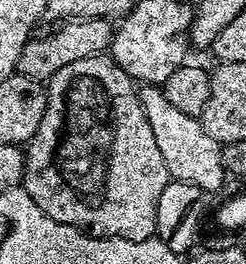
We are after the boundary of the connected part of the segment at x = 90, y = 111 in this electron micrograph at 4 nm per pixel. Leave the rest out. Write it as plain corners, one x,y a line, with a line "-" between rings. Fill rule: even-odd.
102,55
102,65
98,65
98,69
102,69
102,81
83,80
82,69
90,69
90,65
94,65
94,57
86,59
86,65
68,63
68,67
60,67
48,82
49,100
44,119
24,149
26,174
22,176
22,185
26,189
25,196
34,201
44,215
62,225
75,225
92,237
147,241
156,233
156,203
172,178
168,167
164,167
164,155
160,155
156,135
152,135
152,123
148,123
134,78
115,62
106,65
106,55
-
66,93
70,93
70,97
86,97
90,105
66,102
-
94,101
102,101
102,105
94,109

